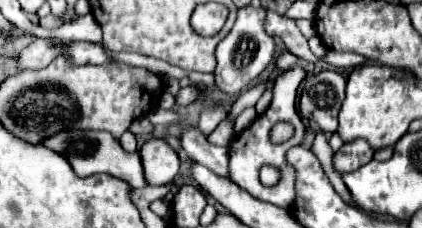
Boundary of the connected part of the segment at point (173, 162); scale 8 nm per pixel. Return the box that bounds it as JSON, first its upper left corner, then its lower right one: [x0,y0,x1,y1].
[140,139,180,186]

